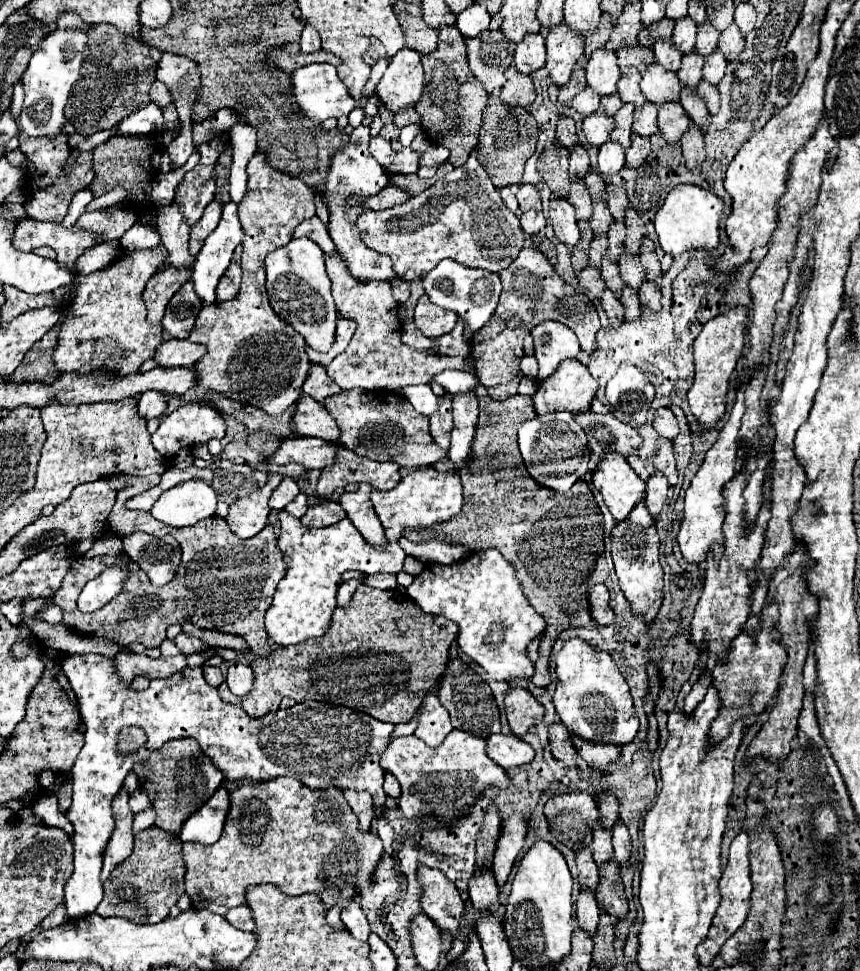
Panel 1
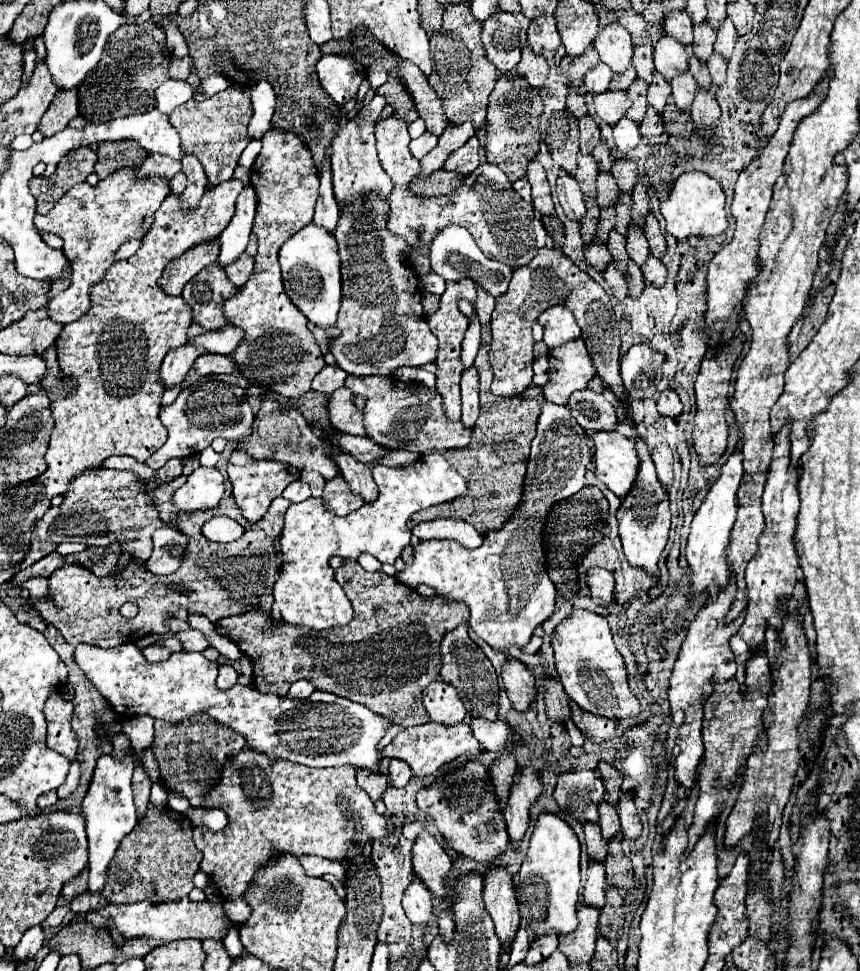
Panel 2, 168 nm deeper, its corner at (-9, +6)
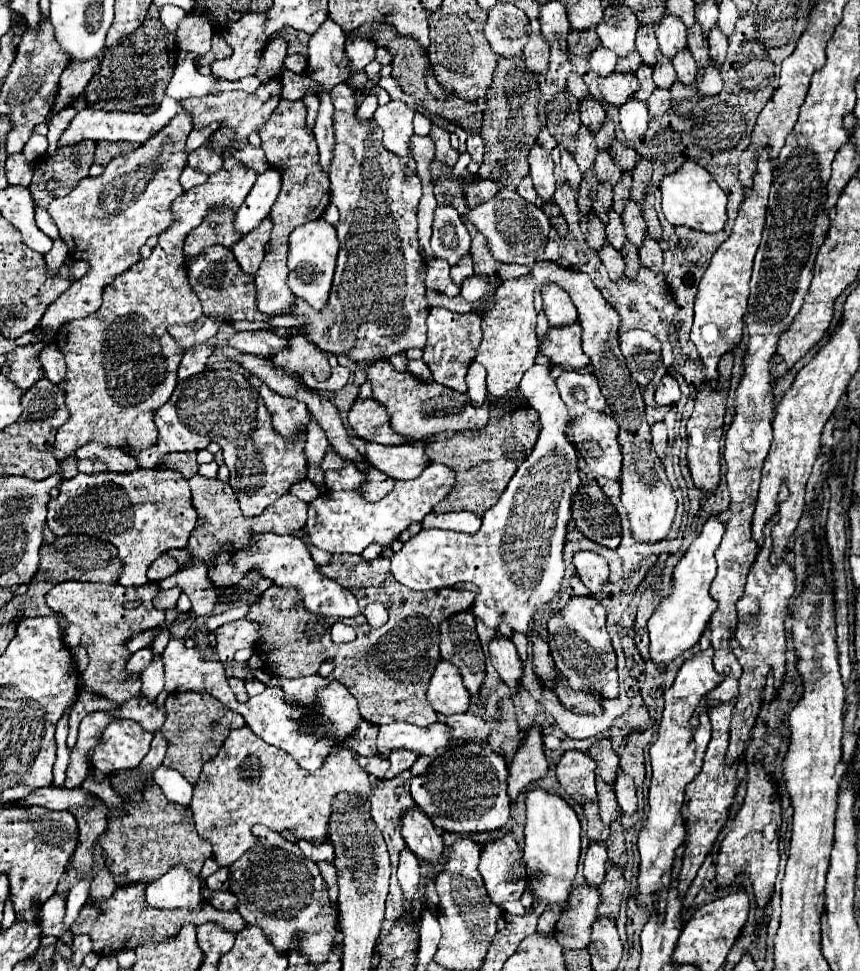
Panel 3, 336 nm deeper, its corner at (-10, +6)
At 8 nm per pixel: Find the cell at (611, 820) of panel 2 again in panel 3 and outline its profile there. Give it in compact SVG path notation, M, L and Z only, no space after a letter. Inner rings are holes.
M597 779L597 803L599 803L601 819L603 819L605 825L609 825L609 823L613 823L615 819L621 817L613 785L609 785L609 783L601 781L601 779Z

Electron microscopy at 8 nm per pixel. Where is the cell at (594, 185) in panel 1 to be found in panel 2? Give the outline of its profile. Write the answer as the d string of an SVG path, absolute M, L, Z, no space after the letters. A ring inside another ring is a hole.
M600 143L594 151L592 151L592 155L594 155L594 159L598 161L598 169L600 171L610 171L612 169L612 163L614 163L614 159L612 159L612 153L610 153L610 149L604 145L604 143Z

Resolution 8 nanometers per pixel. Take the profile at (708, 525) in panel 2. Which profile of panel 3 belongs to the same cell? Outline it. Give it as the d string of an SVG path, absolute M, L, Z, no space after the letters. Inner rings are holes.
M711 515L703 527L703 533L691 543L691 547L687 549L683 559L677 563L677 567L673 571L671 595L667 595L657 605L655 613L649 619L649 637L651 637L649 653L651 653L651 659L663 669L699 641L699 637L707 629L711 615L717 609L717 603L709 595L709 587L717 573L715 549L719 547L723 533L725 533L725 523L719 521L717 515Z

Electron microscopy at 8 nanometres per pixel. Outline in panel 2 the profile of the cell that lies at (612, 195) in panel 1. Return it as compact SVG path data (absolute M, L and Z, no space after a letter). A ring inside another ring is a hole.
M616 159L612 165L612 177L616 179L618 187L622 193L630 193L638 181L636 177L636 169L632 165L632 161L626 159Z

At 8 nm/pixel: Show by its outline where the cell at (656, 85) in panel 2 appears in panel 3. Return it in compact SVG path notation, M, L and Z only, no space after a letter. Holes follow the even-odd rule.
M659 51L659 59L657 59L657 63L655 63L655 73L653 73L655 85L657 85L659 89L669 89L675 79L677 79L677 75L675 75L675 69L673 69L671 59L667 59L667 57Z

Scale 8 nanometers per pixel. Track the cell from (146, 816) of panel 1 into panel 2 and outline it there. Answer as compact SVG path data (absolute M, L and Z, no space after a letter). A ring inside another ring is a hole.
M154 783L154 785L152 785L152 795L150 795L150 805L162 809L162 807L168 805L166 799L168 799L168 793L166 793L166 789L162 787L162 783Z

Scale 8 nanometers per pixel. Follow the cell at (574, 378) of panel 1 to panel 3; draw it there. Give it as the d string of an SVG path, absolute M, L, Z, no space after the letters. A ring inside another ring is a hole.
M571 323L567 327L549 327L539 343L539 353L549 357L553 365L571 365L575 369L585 369L589 365L589 359L581 349L579 323Z

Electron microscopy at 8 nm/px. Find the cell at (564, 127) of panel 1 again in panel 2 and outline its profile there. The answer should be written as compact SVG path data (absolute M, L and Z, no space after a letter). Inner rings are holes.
M570 89L568 91L568 99L566 99L566 111L570 111L570 115L574 115L576 119L580 119L580 117L584 117L584 115L588 115L588 109L586 109L586 103L584 103L584 99L574 91L574 89Z

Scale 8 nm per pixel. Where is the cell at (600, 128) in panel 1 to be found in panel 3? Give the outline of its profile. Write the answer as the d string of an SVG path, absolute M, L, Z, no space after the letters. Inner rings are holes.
M613 71L613 75L601 77L599 79L599 87L601 87L601 99L607 101L609 105L621 107L623 103L627 103L627 99L631 99L635 95L635 91L639 89L639 81L635 79L635 73L617 73Z

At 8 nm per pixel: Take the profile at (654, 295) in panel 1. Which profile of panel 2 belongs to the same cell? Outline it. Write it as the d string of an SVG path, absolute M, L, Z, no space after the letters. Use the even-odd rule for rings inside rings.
M648 257L646 265L642 267L642 273L644 273L644 279L648 283L652 283L654 287L662 287L666 283L666 267L662 265L662 261L658 261L656 257Z

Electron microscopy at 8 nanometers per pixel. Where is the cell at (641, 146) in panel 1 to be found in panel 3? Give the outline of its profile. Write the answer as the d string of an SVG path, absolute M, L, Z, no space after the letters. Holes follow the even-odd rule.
M655 89L653 95L649 97L647 101L647 107L649 107L649 113L655 117L655 115L661 115L669 109L671 105L671 95L669 95L669 89Z

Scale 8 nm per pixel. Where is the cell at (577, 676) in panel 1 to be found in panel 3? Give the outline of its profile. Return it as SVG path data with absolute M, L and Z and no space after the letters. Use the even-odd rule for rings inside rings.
M573 595L565 607L549 617L549 649L557 669L567 677L573 689L583 689L597 697L617 697L617 667L615 651L605 629L605 607L591 595Z

